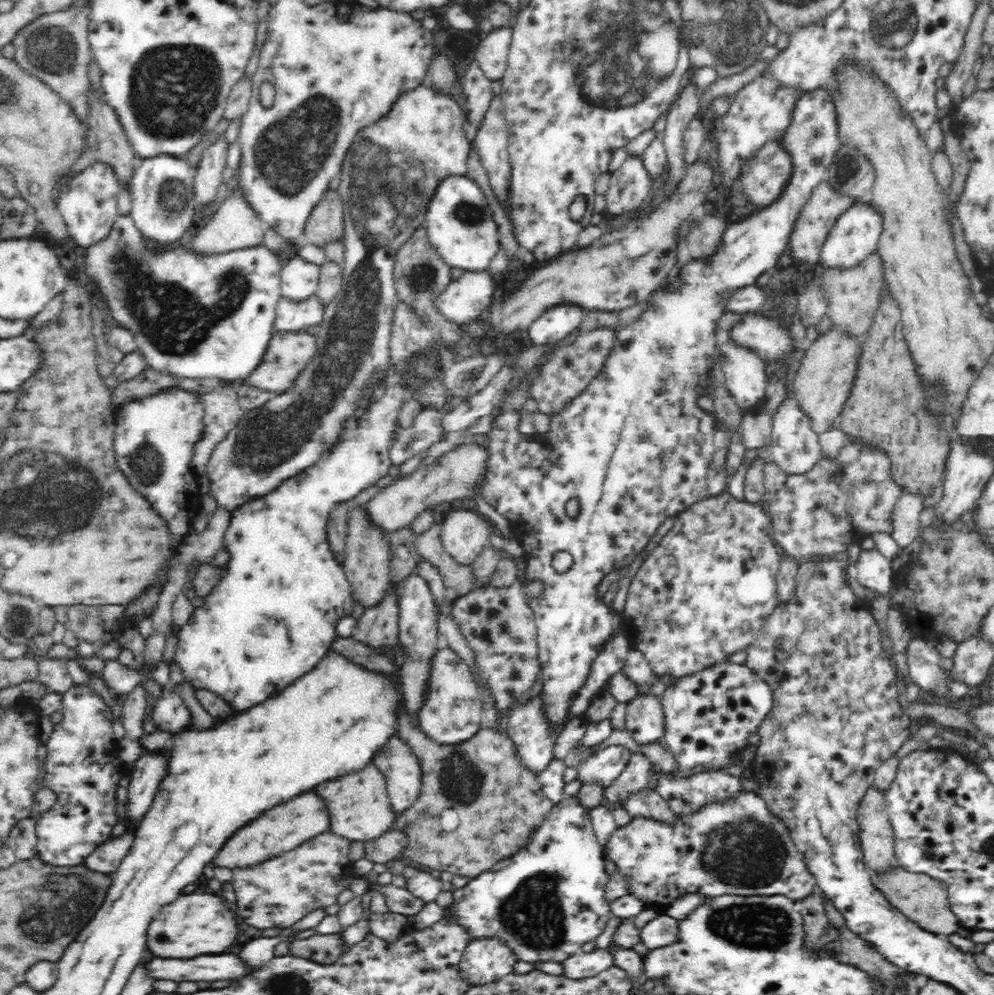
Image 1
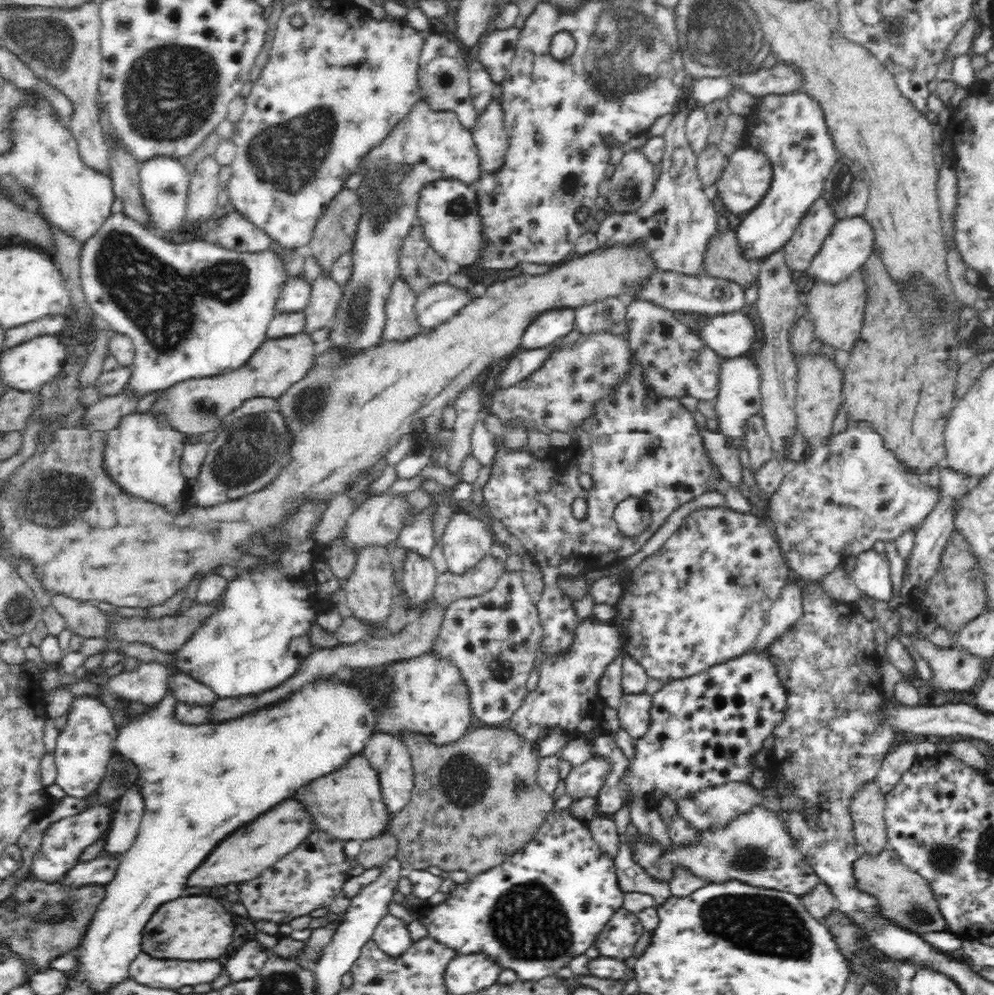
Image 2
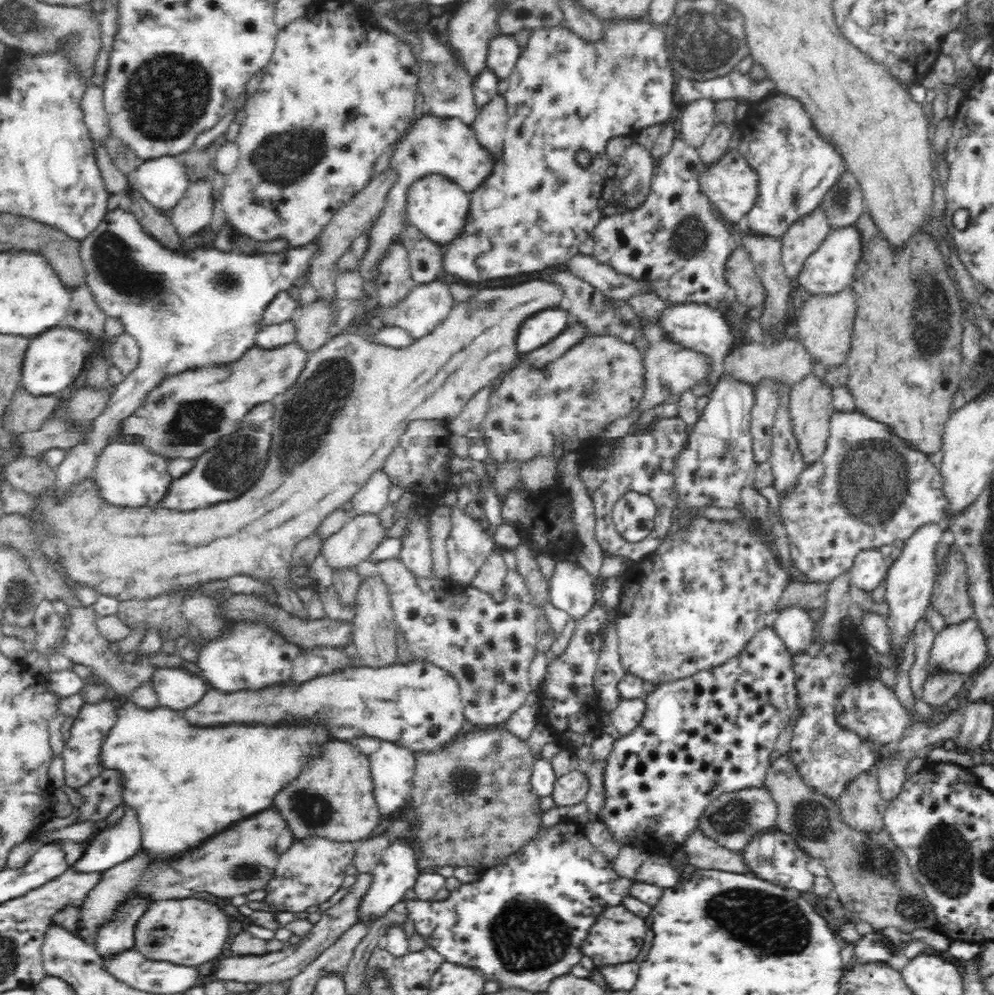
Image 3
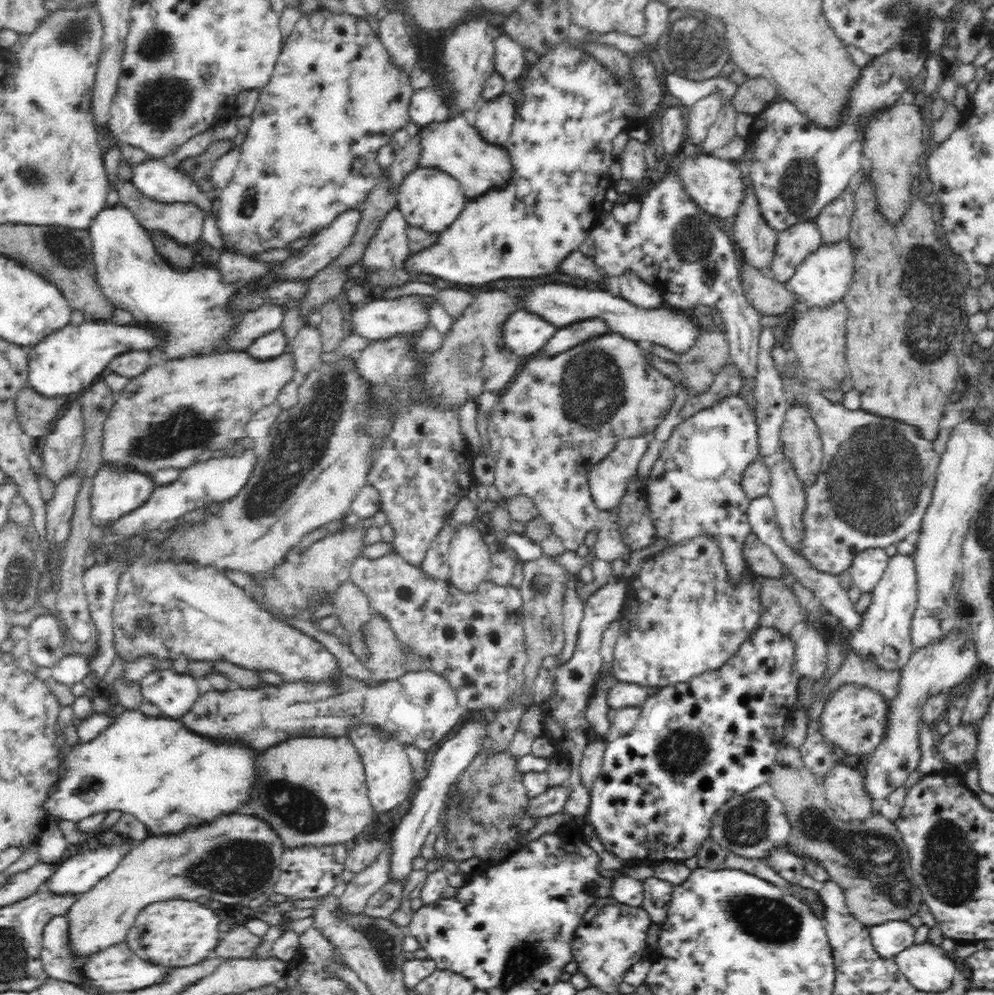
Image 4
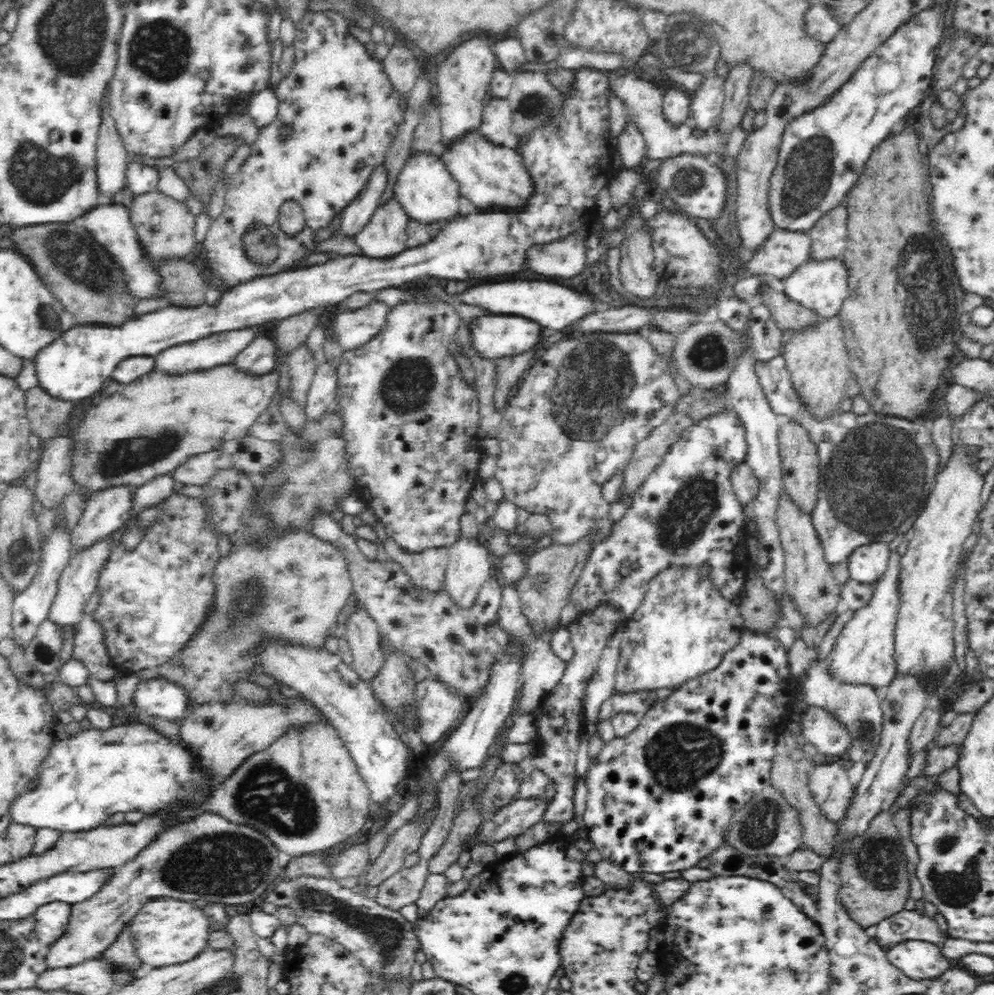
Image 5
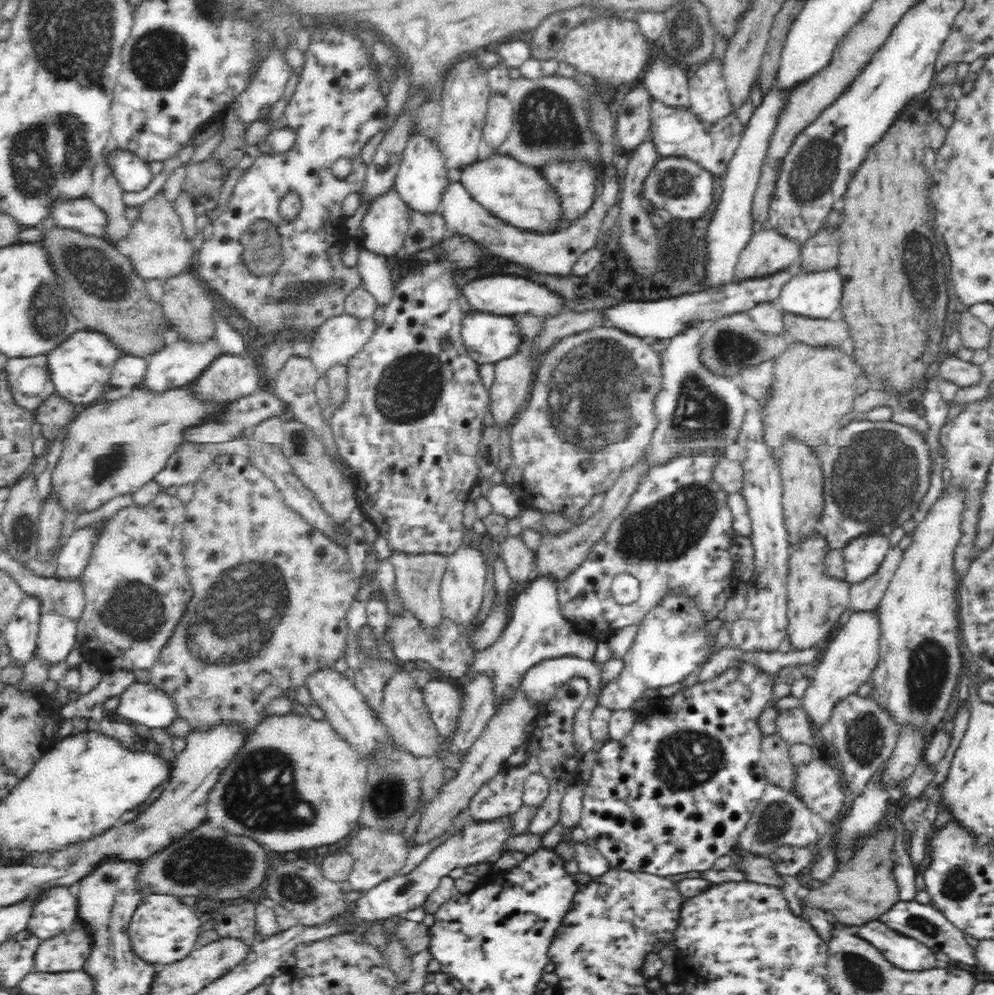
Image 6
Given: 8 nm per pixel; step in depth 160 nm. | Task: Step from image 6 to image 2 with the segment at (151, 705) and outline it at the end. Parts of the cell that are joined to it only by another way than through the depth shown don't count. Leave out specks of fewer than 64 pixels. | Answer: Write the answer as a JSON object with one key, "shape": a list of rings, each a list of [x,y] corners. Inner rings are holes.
{"shape":[[[180,670],[167,676],[166,684],[177,702],[186,705],[213,706],[218,699],[209,686],[194,680],[189,674]]]}

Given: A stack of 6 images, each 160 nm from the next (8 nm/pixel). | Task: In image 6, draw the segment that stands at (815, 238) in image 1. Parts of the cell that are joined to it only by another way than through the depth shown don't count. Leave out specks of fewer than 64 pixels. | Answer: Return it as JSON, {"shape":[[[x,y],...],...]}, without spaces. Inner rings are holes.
{"shape":[[[756,229],[741,252],[735,270],[736,280],[765,277],[796,264],[801,245],[780,235],[776,230]]]}

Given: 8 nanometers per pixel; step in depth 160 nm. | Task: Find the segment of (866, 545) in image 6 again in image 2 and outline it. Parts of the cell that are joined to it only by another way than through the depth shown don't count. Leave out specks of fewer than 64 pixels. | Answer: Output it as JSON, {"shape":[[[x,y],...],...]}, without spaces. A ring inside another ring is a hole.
{"shape":[[[874,549],[862,551],[856,557],[852,581],[860,592],[868,598],[889,603],[893,597],[889,562],[884,553]]]}

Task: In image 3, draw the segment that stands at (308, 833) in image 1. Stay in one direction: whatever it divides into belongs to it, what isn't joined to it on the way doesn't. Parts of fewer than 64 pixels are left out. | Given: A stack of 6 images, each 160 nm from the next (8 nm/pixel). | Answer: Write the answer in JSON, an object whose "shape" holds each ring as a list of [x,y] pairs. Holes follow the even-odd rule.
{"shape":[[[266,810],[232,824],[230,828],[197,844],[194,850],[188,849],[188,852],[176,855],[176,858],[161,859],[141,847],[129,860],[100,874],[99,881],[87,892],[79,906],[75,935],[86,944],[96,944],[98,932],[108,923],[116,921],[119,911],[132,898],[148,902],[182,900],[194,896],[194,892],[234,898],[263,890],[274,878],[280,856],[294,840],[284,826],[284,820],[274,810]]]}

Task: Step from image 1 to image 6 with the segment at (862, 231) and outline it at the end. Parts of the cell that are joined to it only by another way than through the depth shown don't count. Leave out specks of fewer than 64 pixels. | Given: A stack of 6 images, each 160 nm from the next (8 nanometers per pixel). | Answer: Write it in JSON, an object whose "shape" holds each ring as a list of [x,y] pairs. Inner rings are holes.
{"shape":[[[836,269],[814,274],[800,272],[782,287],[775,304],[794,317],[824,320],[840,307],[842,295],[842,277]]]}

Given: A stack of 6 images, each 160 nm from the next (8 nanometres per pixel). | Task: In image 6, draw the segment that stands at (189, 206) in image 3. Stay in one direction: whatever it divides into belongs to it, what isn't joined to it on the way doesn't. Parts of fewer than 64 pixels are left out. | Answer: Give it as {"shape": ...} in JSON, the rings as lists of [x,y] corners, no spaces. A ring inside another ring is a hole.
{"shape":[[[155,195],[140,207],[140,215],[132,226],[130,237],[119,249],[130,259],[134,272],[140,278],[145,281],[162,280],[186,271],[195,249],[191,240],[183,233],[180,218],[172,202],[163,195]]]}

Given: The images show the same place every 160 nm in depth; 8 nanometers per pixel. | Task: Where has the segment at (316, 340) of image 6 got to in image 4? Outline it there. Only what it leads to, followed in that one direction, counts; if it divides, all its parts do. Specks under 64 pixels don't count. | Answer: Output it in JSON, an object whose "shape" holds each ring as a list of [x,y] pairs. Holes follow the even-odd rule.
{"shape":[[[404,295],[394,299],[368,299],[362,303],[362,308],[351,312],[350,328],[364,340],[377,341],[389,336],[409,333],[413,330],[424,329],[431,326],[425,304],[433,297]]]}

